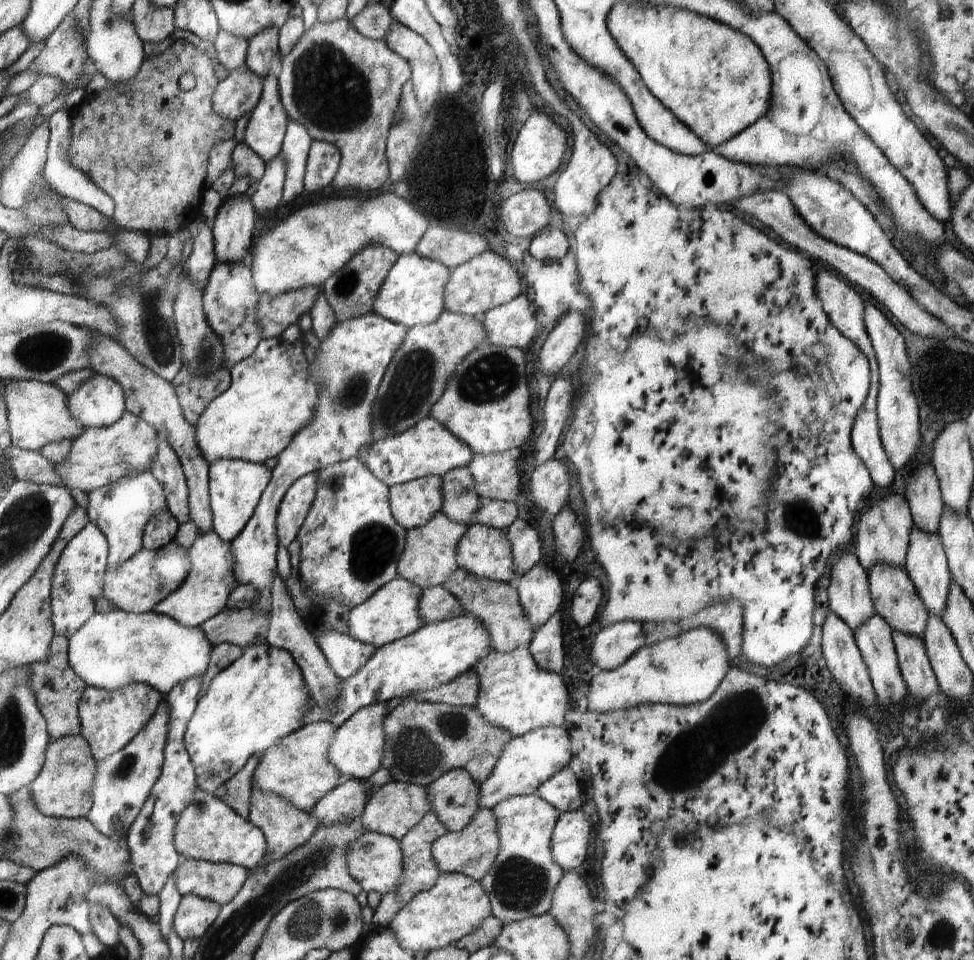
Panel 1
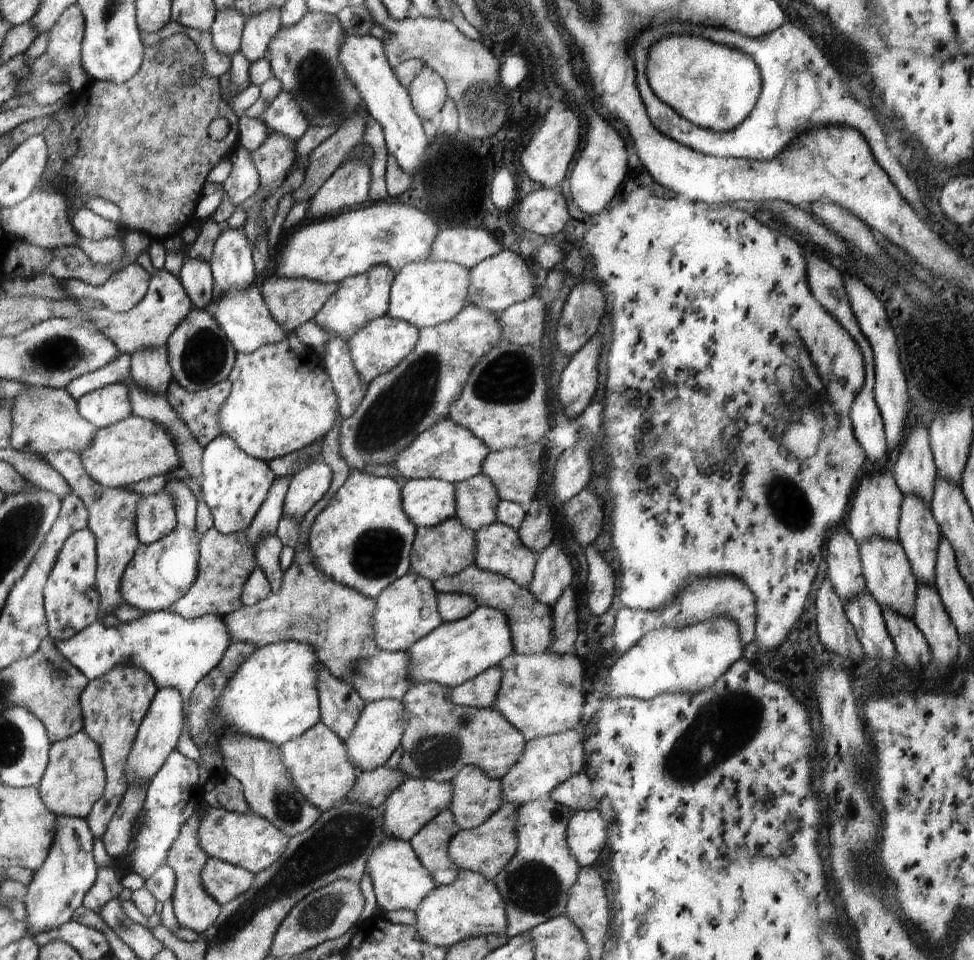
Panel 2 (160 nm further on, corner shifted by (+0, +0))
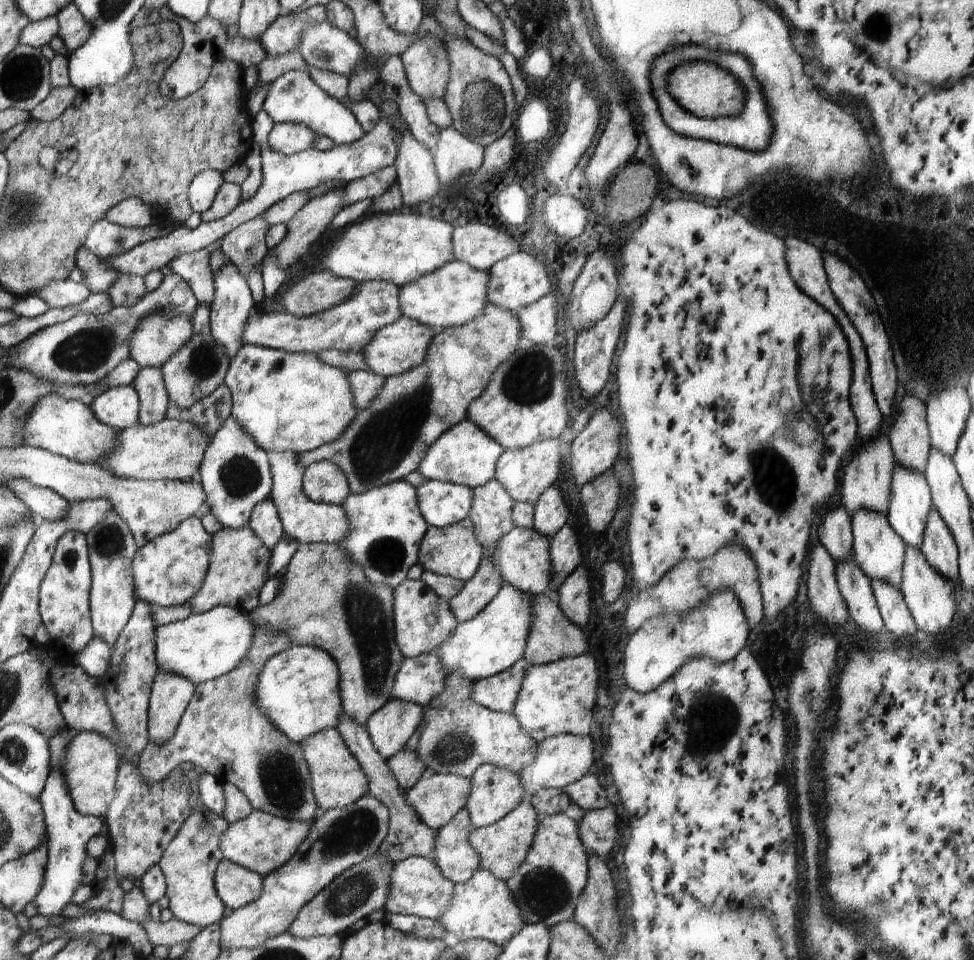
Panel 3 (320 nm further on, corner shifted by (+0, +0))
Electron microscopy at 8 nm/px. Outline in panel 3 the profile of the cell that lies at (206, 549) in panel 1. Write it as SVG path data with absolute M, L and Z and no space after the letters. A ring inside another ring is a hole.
M249 526L240 530L222 528L211 535L214 537L214 542L211 546L210 570L204 579L203 587L190 600L192 610L194 613L201 613L217 606L229 606L240 609L243 613L252 612L259 604L258 597L261 588L270 578L268 564L270 564L273 551L256 536L255 532L252 532Z

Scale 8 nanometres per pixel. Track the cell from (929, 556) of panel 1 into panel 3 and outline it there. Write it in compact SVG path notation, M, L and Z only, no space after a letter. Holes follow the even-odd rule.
M895 464L891 474L891 495L888 510L885 515L894 532L896 532L909 547L921 548L926 519L932 508L931 490L929 489L924 473Z

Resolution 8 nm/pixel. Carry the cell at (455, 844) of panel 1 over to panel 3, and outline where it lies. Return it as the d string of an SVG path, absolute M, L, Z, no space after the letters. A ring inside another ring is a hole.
M524 798L514 811L510 811L498 823L475 827L475 830L471 832L470 843L482 857L482 868L489 870L500 880L510 879L519 870L519 866L527 858L528 851L531 850L531 844L538 831L539 819L540 814L532 806L530 800L527 801Z

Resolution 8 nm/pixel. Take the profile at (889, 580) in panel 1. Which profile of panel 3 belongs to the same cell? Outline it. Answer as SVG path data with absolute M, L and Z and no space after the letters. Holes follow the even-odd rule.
M860 509L851 516L853 558L870 580L880 579L893 584L898 590L905 557L905 542L894 532L884 513Z

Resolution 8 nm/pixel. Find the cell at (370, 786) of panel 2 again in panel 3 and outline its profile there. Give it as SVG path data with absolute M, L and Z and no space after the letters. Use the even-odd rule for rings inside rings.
M403 749L387 759L387 763L404 791L410 790L426 774L425 762L416 750Z

